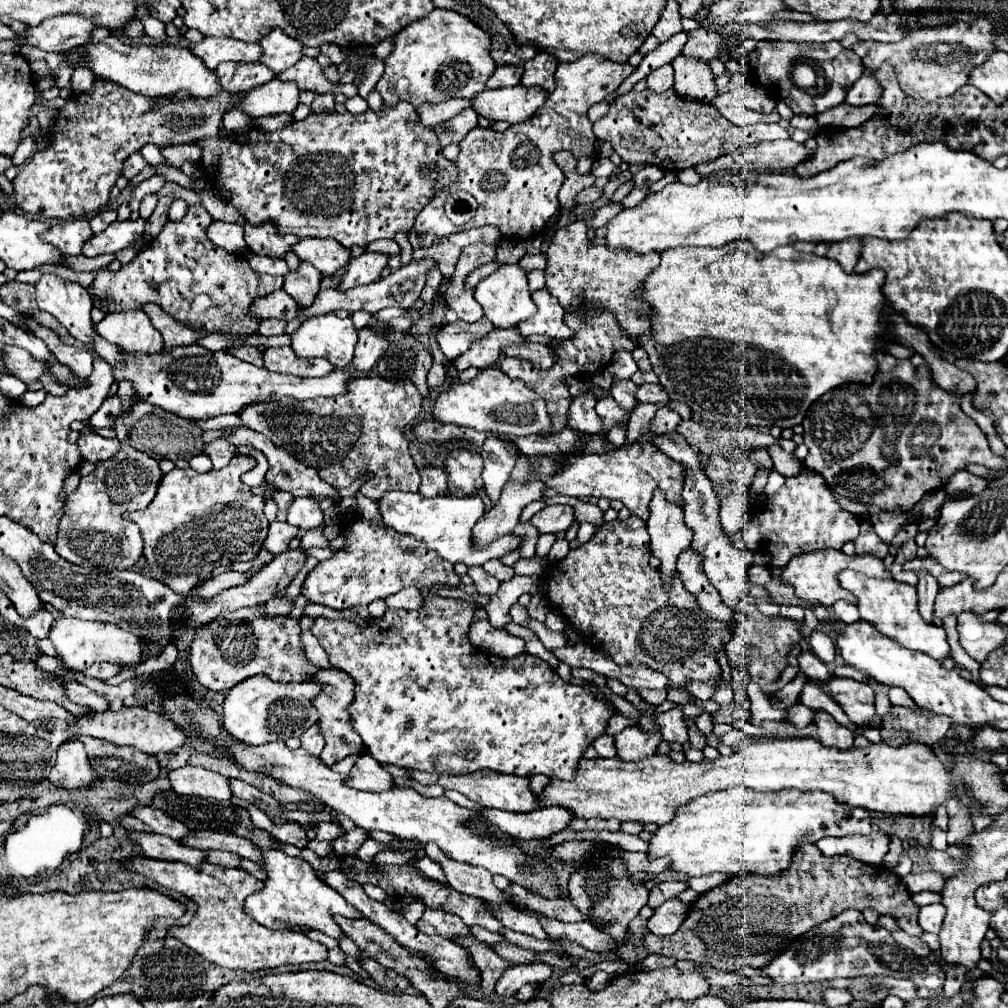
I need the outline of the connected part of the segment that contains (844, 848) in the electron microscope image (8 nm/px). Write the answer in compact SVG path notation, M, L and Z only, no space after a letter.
M876 831L868 835L844 835L844 837L824 837L816 843L816 847L826 855L846 855L870 865L880 865L882 857L888 853L892 837Z

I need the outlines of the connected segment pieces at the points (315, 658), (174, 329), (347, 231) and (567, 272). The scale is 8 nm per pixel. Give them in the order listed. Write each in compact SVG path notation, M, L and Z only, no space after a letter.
M305 630L301 634L301 642L304 647L305 657L308 657L308 661L312 661L316 667L320 669L334 669L328 661L328 653L320 647L318 639L311 633L310 630Z
M140 305L140 309L152 319L152 325L162 333L164 337L164 343L166 343L166 349L172 349L172 347L180 347L180 345L190 345L194 343L194 339L202 337L202 335L208 335L204 331L198 331L196 327L190 327L190 325L184 325L180 321L176 321L172 315L164 313L160 309L160 305Z
M400 101L394 107L384 105L380 111L372 111L368 109L362 115L352 115L352 113L310 113L304 121L292 121L288 127L284 127L282 131L274 131L274 133L266 133L260 131L256 127L252 127L246 133L228 133L228 131L220 131L214 139L204 139L200 141L200 145L204 147L200 165L206 171L208 179L212 181L214 189L228 199L240 213L242 217L246 217L248 223L252 225L262 225L266 221L270 221L280 235L296 235L296 237L332 237L336 239L342 247L350 249L354 245L358 247L366 247L376 239L392 239L396 235L396 231L410 231L410 227L414 225L416 215L422 211L422 207L440 193L440 189L444 185L448 185L448 181L456 181L456 169L452 165L452 161L442 157L442 147L436 141L436 135L432 133L432 127L424 127L418 121L416 109L404 101Z
M610 203L601 207L589 222L576 221L562 229L552 239L552 245L546 253L548 267L546 267L546 289L550 295L558 297L564 311L580 309L580 305L594 305L596 309L608 309L616 315L618 325L628 333L628 337L638 345L638 339L644 333L652 331L652 307L642 299L636 297L644 289L646 277L658 267L660 253L630 253L624 249L610 249L606 245L590 245L587 230L599 228L611 220L619 211L621 203Z

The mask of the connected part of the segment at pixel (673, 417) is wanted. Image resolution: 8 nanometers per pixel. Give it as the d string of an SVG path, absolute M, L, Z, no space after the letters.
M660 407L658 411L656 411L656 417L654 417L654 421L652 421L652 433L654 435L664 435L664 433L672 433L672 431L676 431L676 427L678 427L678 423L682 421L682 417L676 413L676 411L672 411L670 407Z

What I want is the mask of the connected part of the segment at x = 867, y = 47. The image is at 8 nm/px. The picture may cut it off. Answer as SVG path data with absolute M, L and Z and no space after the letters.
M976 19L976 21L954 21L950 25L940 25L940 27L922 27L904 37L898 43L878 43L878 41L858 41L852 51L862 59L862 65L868 73L876 73L882 63L888 63L898 79L900 89L912 97L912 99L924 99L924 101L936 101L940 97L954 95L962 85L968 83L968 73L980 65L980 61L988 59L988 53L994 51L992 39L994 31L992 25L986 19Z

